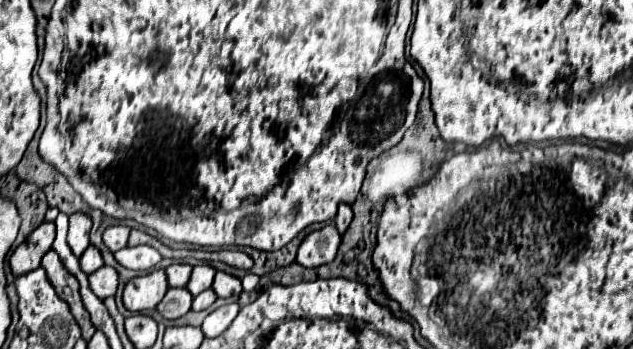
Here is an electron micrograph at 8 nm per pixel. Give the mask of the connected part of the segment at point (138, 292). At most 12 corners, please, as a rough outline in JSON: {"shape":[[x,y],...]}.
{"shape":[[164,270],[132,278],[124,286],[130,312],[156,308],[168,290]]}

